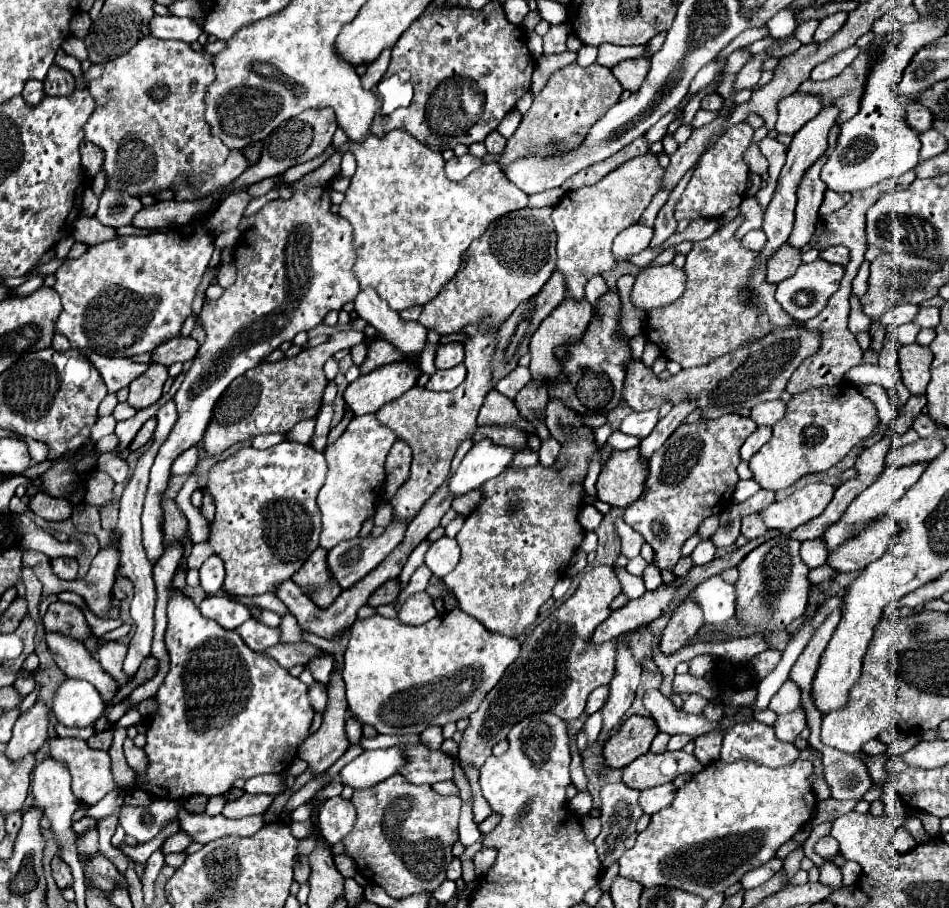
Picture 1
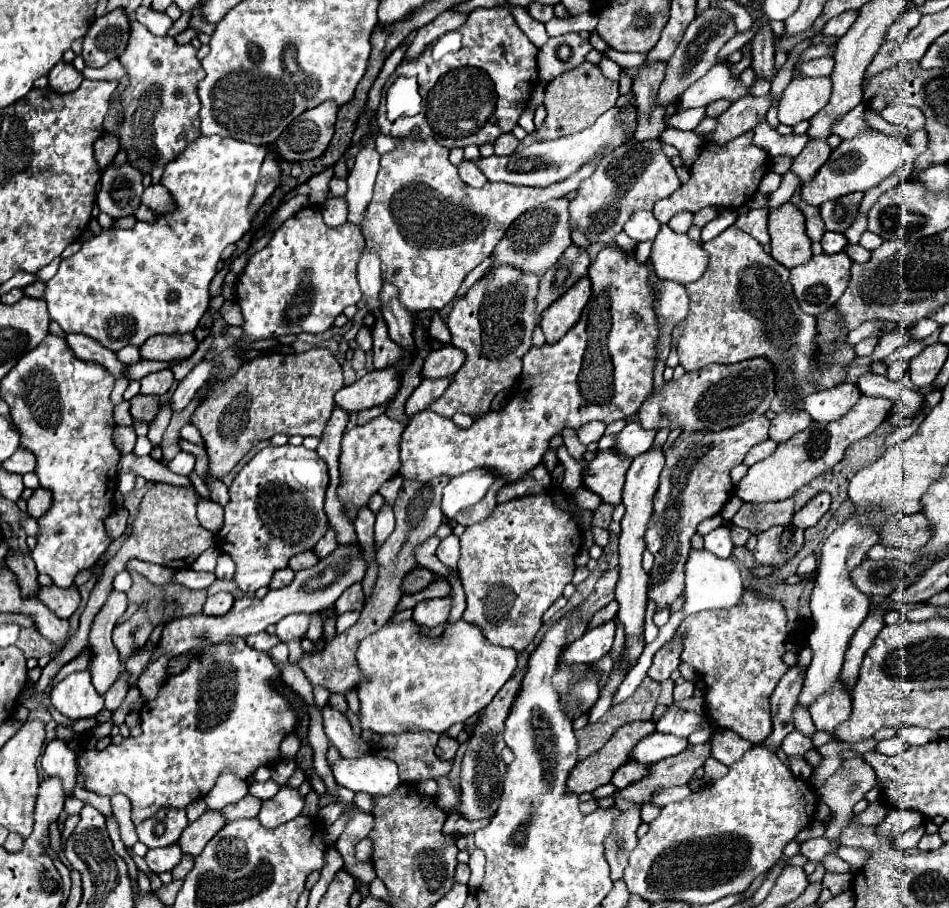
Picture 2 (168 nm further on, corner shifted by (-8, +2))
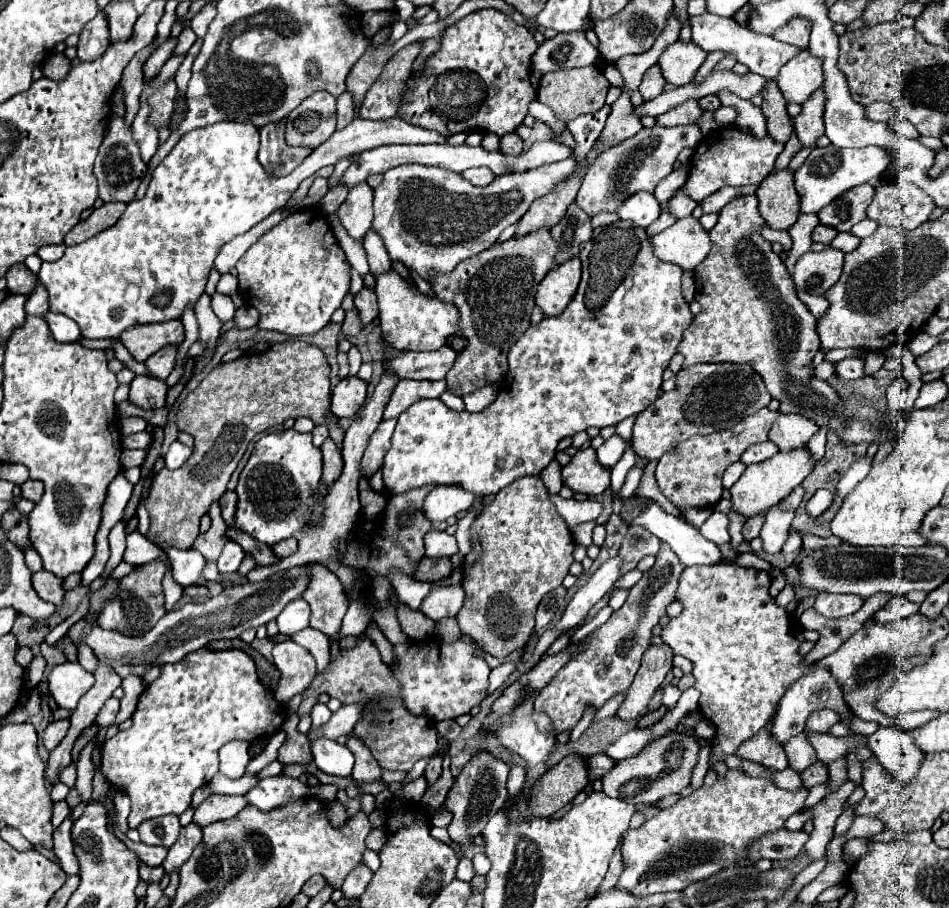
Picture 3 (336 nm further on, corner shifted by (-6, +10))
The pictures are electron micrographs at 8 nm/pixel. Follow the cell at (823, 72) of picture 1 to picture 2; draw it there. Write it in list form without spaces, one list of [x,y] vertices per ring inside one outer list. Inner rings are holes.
[[[821,57],[821,59],[809,59],[809,61],[801,61],[795,65],[795,71],[807,77],[829,77],[833,71],[833,59],[829,57]]]

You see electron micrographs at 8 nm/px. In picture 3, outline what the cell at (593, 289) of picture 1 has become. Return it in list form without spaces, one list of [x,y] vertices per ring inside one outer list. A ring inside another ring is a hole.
[[[605,105],[605,107],[601,107],[595,113],[581,115],[581,117],[577,117],[577,119],[567,123],[567,129],[575,137],[575,159],[577,159],[577,163],[579,163],[581,168],[586,167],[585,155],[593,147],[595,139],[599,137],[601,129],[603,129],[603,125],[605,125],[605,121],[609,117],[609,111],[611,111],[611,107]]]

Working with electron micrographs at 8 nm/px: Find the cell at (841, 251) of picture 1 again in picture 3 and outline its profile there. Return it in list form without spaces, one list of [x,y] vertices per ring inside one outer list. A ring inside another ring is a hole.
[[[817,225],[813,231],[813,241],[821,241],[825,245],[829,245],[833,241],[833,237],[837,235],[837,229],[833,227],[825,227],[825,225]]]

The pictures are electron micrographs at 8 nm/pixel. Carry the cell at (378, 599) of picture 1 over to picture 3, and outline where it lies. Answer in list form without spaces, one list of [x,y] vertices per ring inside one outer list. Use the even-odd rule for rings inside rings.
[[[423,557],[415,569],[415,579],[417,581],[437,581],[437,579],[443,579],[443,577],[449,577],[451,575],[451,561],[447,557],[443,559],[429,559],[429,557]]]

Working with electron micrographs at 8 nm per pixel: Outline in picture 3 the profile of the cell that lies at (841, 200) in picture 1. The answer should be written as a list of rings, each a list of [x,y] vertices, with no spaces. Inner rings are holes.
[[[869,183],[849,189],[847,193],[843,193],[817,213],[819,221],[823,225],[835,227],[837,231],[851,231],[855,223],[867,217],[865,209],[869,207],[871,199],[873,199],[873,187]]]

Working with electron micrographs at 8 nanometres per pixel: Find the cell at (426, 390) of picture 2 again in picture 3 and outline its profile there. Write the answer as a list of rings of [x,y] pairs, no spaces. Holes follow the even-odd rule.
[[[401,379],[399,385],[393,389],[393,395],[385,407],[383,419],[397,419],[409,405],[413,405],[419,399],[425,397],[439,397],[445,393],[445,381],[411,381],[411,379]]]

